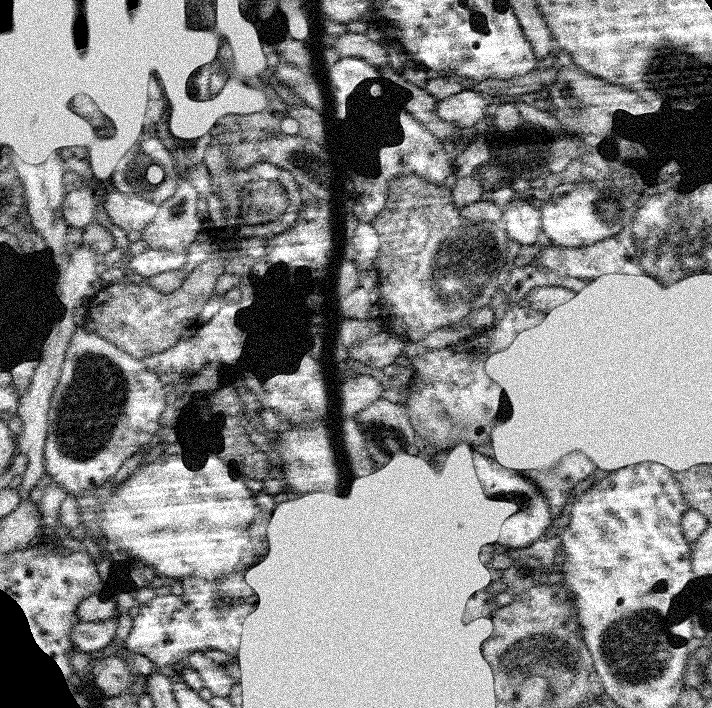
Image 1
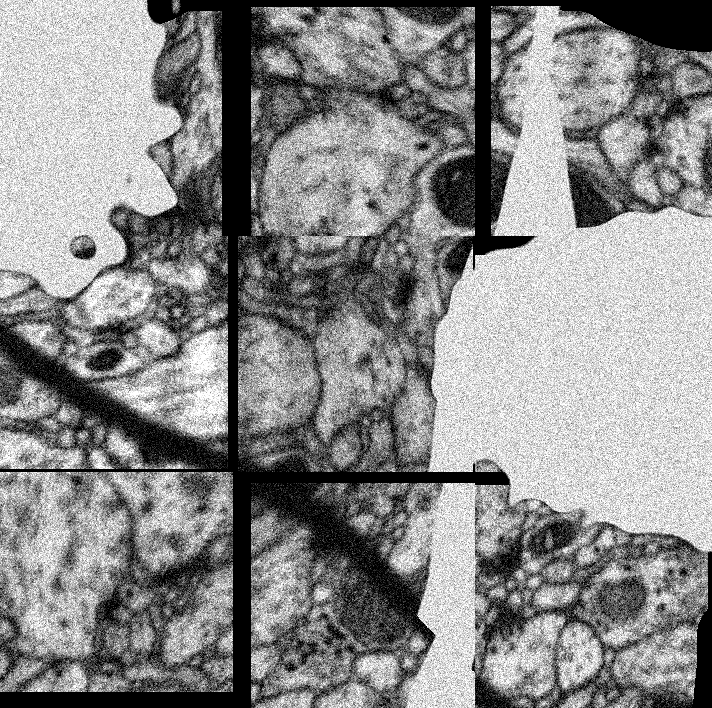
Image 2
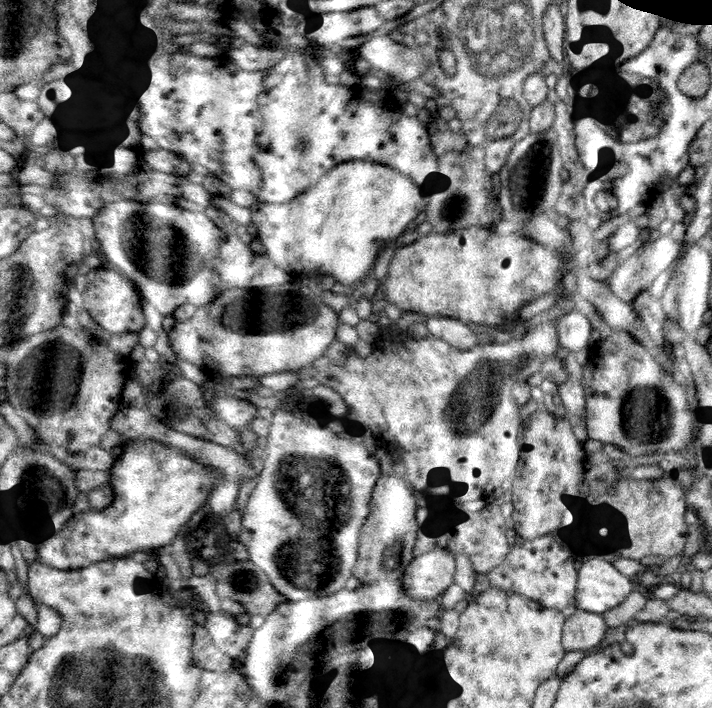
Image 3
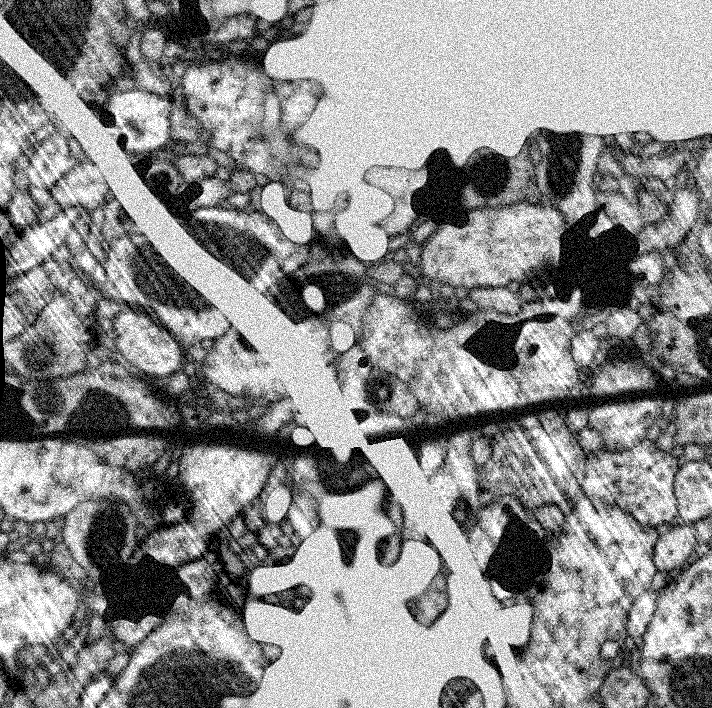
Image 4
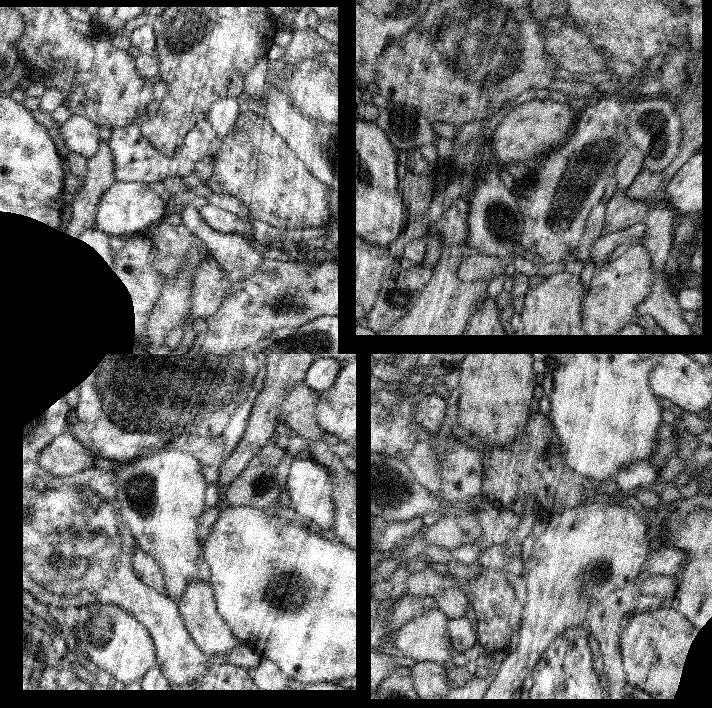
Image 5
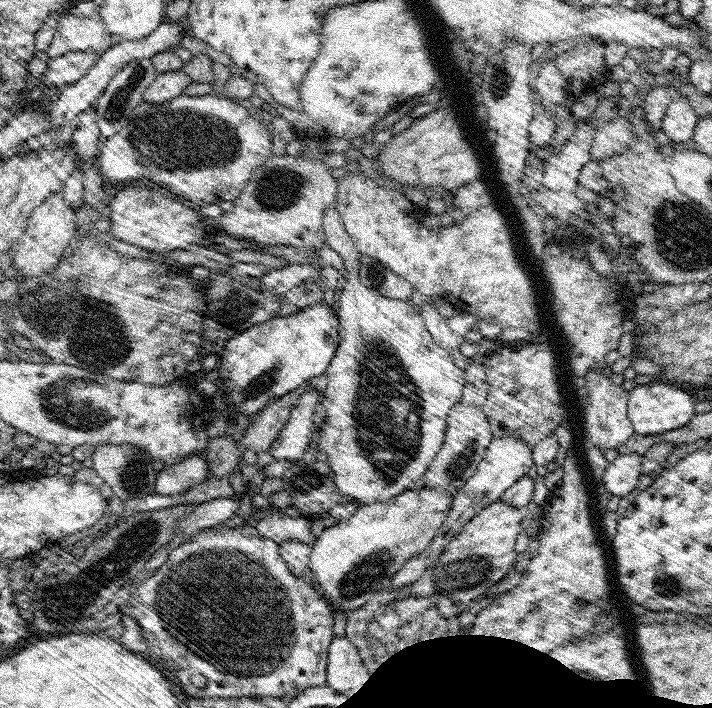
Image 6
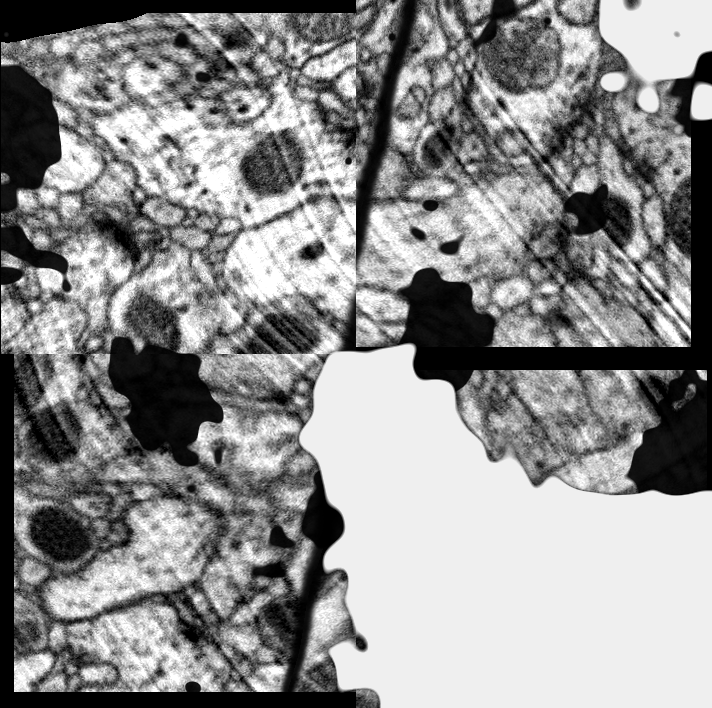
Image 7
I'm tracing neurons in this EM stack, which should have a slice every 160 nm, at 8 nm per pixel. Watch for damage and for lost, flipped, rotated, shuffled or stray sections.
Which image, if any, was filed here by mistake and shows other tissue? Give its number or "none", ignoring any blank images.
none

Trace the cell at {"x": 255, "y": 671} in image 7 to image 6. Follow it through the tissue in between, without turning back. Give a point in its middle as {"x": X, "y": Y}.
{"x": 278, "y": 527}

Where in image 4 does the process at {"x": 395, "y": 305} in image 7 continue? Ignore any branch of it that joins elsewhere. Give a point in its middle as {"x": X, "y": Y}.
{"x": 500, "y": 299}

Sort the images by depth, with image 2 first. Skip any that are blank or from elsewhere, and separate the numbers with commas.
2, 1, 5, 6, 4, 3, 7

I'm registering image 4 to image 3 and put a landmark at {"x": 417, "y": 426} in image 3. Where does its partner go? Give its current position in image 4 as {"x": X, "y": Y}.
{"x": 468, "y": 397}

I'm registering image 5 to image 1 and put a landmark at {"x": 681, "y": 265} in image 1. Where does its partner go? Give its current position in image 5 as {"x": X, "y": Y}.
{"x": 98, "y": 540}

